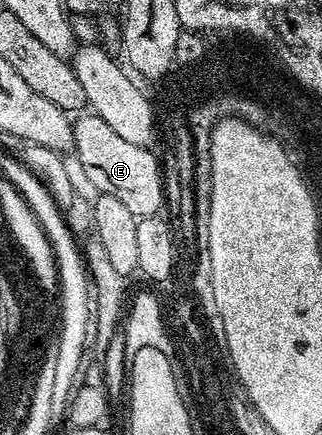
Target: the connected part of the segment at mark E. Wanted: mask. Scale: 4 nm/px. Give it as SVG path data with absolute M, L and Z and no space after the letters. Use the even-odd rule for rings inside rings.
M83 114L74 121L73 156L85 170L85 178L89 178L92 189L114 196L137 218L156 215L163 204L163 196L165 204L165 176L159 173L159 160L151 151L150 147L125 142L125 138L120 138L97 115Z

